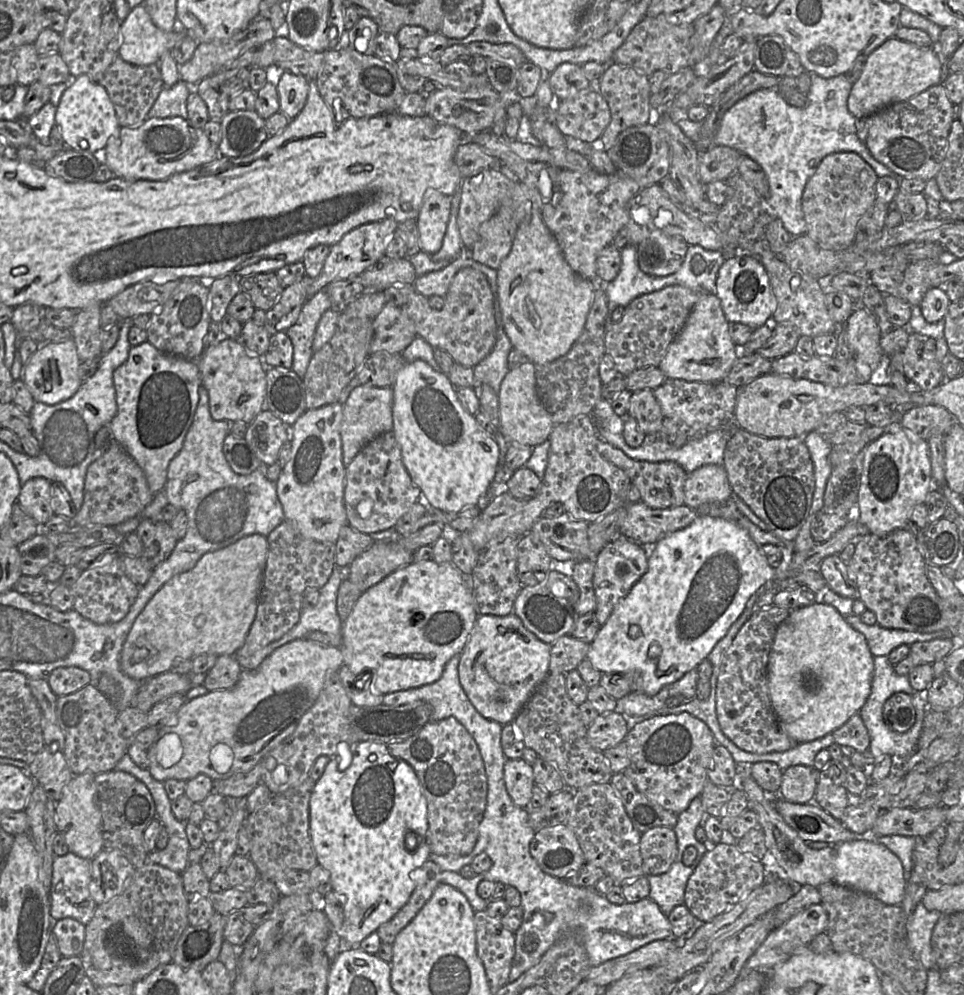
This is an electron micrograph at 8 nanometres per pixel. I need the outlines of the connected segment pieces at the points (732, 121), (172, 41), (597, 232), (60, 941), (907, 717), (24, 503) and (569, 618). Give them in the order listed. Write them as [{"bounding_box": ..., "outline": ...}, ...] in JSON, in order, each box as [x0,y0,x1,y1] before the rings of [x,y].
[{"bounding_box":[713,73,895,237],"outline":[[[816,73],[811,76],[811,89],[804,108],[794,107],[777,89],[760,89],[734,104],[724,114],[713,145],[728,146],[756,161],[769,182],[766,207],[779,218],[793,237],[807,234],[802,209],[802,194],[821,161],[837,152],[854,152],[861,156],[878,177],[895,176],[869,152],[857,135],[857,119],[849,112],[847,100],[852,89],[846,75],[825,79]]]},{"bounding_box":[118,5,188,66],"outline":[[[138,5],[131,9],[129,15],[121,22],[121,34],[122,43],[118,55],[132,65],[143,66],[158,63],[161,56],[166,51],[171,51],[182,37],[188,35],[188,32],[179,25],[170,32],[161,30],[153,23],[145,6]]]},{"bounding_box":[542,169,642,281],"outline":[[[560,169],[557,175],[557,189],[560,191],[560,202],[557,206],[544,203],[542,218],[545,225],[555,236],[563,255],[570,267],[581,277],[598,281],[596,260],[599,253],[612,244],[618,232],[627,227],[629,221],[628,204],[630,200],[642,189],[639,184],[624,173],[602,174],[596,170],[578,172]]]},{"bounding_box":[52,918,85,957],"outline":[[[63,918],[52,925],[52,933],[63,957],[80,956],[84,940],[85,925],[73,918]]]},{"bounding_box":[883,692,916,733],"outline":[[[899,692],[889,697],[883,707],[883,719],[886,725],[897,733],[910,730],[916,719],[912,695]]]},{"bounding_box":[17,477,54,525],"outline":[[[42,477],[29,479],[22,485],[17,502],[21,508],[39,525],[43,525],[54,515],[51,505],[52,483]]]},{"bounding_box":[513,570,579,644],"outline":[[[550,570],[542,582],[522,588],[514,602],[513,613],[537,638],[547,644],[553,644],[557,639],[571,633],[577,619],[574,605],[578,598],[579,590],[572,578]]]}]

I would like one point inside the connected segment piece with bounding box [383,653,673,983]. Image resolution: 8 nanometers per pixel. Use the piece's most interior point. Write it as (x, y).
(551, 905)

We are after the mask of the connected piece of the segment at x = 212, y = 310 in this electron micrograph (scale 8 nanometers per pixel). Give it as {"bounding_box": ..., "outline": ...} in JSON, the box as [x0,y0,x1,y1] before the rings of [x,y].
{"bounding_box":[207,275,241,323],"outline":[[[226,275],[211,280],[207,309],[213,322],[219,323],[227,314],[227,308],[233,298],[241,292],[239,278],[235,275]]]}

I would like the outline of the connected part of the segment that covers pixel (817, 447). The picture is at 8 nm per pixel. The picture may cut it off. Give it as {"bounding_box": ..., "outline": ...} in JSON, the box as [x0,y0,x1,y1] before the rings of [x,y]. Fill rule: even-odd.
{"bounding_box":[803,430,833,515],"outline":[[[815,430],[803,436],[803,441],[809,450],[813,462],[815,491],[810,514],[816,515],[824,508],[824,493],[832,471],[830,454],[833,445],[826,436],[819,434]]]}

